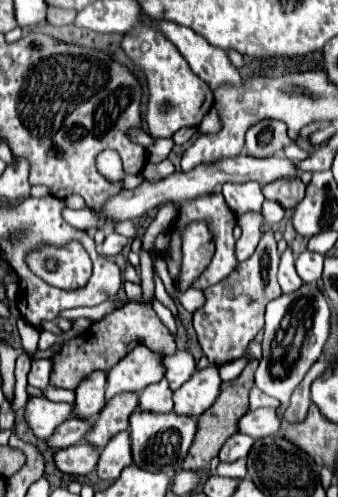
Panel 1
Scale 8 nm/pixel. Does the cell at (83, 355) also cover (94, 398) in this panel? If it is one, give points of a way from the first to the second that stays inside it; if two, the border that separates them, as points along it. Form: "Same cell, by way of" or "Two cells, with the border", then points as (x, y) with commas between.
Two cells, with the border (75, 391), (76, 388), (80, 385), (80, 382), (83, 382), (90, 374), (93, 374), (96, 370), (107, 371)

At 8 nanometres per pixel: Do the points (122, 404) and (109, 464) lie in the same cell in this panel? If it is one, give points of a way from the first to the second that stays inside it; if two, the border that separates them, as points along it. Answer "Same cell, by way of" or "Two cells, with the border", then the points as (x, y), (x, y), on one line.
Two cells, with the border (100, 450), (104, 448), (104, 446), (106, 446), (108, 442), (110, 442), (110, 440), (113, 438), (113, 435), (119, 434), (121, 431), (129, 431)

